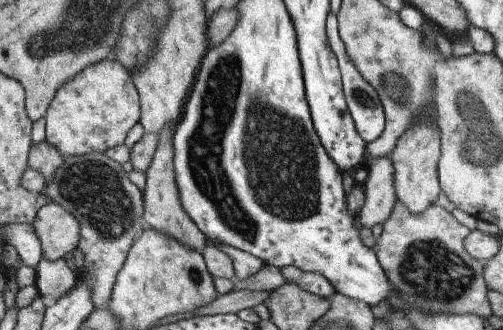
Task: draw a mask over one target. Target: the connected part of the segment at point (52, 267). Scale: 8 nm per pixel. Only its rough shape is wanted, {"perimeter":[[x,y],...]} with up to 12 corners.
{"perimeter":[[64,258],[35,265],[38,295],[60,299],[77,283]]}

